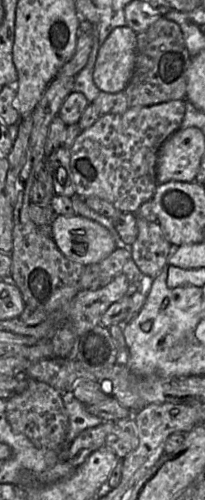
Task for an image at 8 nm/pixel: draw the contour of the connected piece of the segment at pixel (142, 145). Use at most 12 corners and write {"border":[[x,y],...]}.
{"border":[[185,99],[101,115],[70,148],[76,194],[137,213]]}

